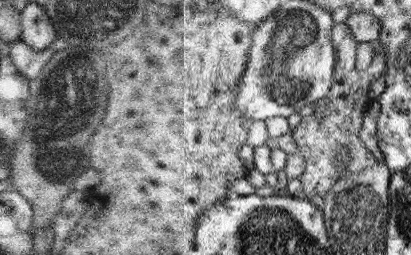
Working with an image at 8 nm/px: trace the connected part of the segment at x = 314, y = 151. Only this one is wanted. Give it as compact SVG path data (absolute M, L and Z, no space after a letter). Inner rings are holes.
M346 21L335 26L334 43L337 48L337 82L331 88L330 94L316 103L316 110L310 116L302 118L293 132L298 151L307 161L306 171L300 178L309 200L316 195L325 199L325 196L333 190L342 177L351 171L363 171L368 167L375 167L385 156L381 149L374 152L367 147L366 143L363 143L361 129L363 129L365 107L371 99L369 98L371 83L379 79L381 74L378 69L388 67L388 61L373 61L371 73L359 70L357 67L358 47L361 41L353 35ZM346 145L350 145L350 162L347 169L338 166L340 151Z

